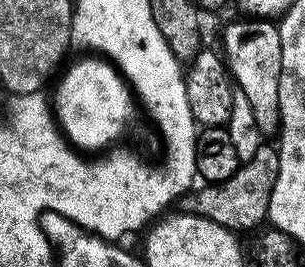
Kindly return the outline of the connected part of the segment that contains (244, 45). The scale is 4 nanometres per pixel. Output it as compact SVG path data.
M249 17L244 22L232 22L224 30L222 57L235 89L241 90L254 108L254 120L258 122L261 135L275 135L280 129L278 108L278 84L280 83L280 61L282 44L280 27L275 21Z

